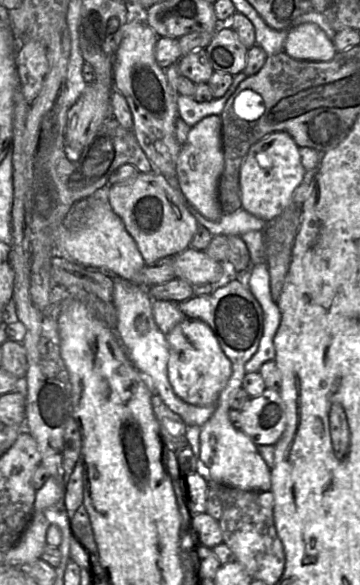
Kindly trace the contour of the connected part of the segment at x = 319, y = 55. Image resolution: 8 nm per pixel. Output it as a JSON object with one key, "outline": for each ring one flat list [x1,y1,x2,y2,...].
{"outline":[[302,23,289,31,283,51,305,61,330,61,337,50,332,40,315,23]]}

